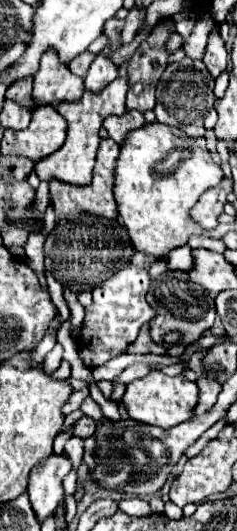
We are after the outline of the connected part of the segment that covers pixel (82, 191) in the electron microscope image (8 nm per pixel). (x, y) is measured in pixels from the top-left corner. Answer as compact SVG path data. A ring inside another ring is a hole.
M102 138L100 146L98 146L98 158L96 158L96 166L94 166L94 178L90 182L90 186L70 186L68 182L50 182L50 196L52 196L52 204L56 210L56 218L66 220L70 214L78 214L78 212L90 212L96 216L106 216L106 218L116 218L116 200L112 194L112 170L114 170L114 162L118 158L118 150L120 146L112 140L112 138Z

